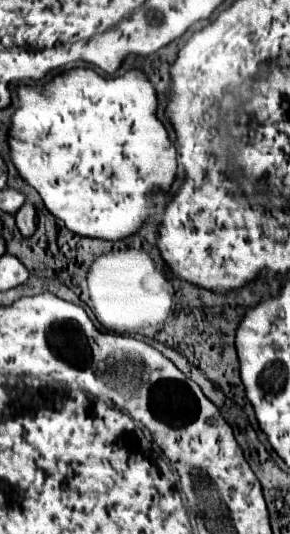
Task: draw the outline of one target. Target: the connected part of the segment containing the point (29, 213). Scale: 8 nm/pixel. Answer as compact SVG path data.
M26 202L18 212L16 212L16 226L24 236L32 236L36 232L36 208L34 204Z

